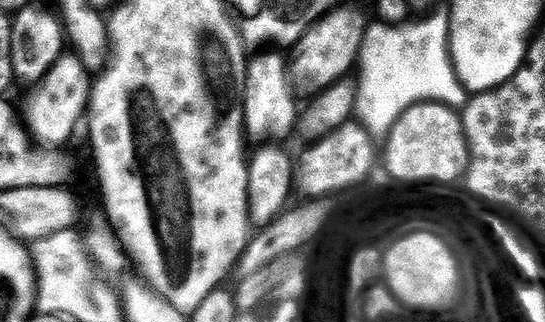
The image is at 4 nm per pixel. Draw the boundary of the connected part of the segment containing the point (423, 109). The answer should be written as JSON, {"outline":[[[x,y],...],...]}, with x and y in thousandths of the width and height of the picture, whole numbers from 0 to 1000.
{"outline":[[[780,317],[749,335],[714,410],[708,450],[717,463],[712,488],[728,547],[789,547],[831,571],[853,543],[862,494],[850,370],[835,339],[815,323]]]}

